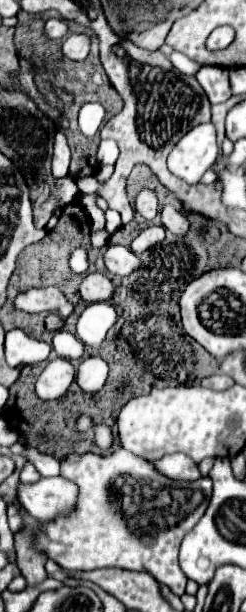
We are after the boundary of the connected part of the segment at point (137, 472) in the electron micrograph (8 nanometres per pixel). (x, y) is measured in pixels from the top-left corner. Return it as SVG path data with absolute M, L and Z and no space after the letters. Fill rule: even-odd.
M123 448L107 456L91 452L69 454L61 462L61 474L79 486L79 502L69 518L61 518L61 524L41 526L37 550L47 552L49 558L67 570L95 570L103 566L139 570L151 574L157 582L167 584L179 596L185 592L187 578L181 574L177 562L177 546L181 546L181 538L199 522L209 506L213 492L209 476L195 482L173 482L155 474L147 460ZM119 476L131 476L149 484L149 506L133 506L133 502L141 504L145 500L133 500L133 496L127 498L129 492L115 490L113 484Z

